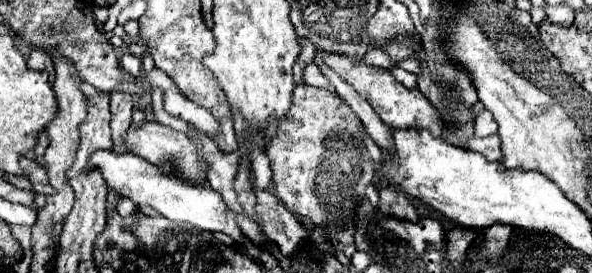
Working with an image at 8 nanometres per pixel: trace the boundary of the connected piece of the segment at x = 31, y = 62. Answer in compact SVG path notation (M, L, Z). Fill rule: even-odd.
M33 48L31 50L31 56L27 60L27 66L33 68L33 70L45 70L49 72L49 76L53 78L55 76L55 68L53 68L53 60L47 52L43 52L41 48Z

